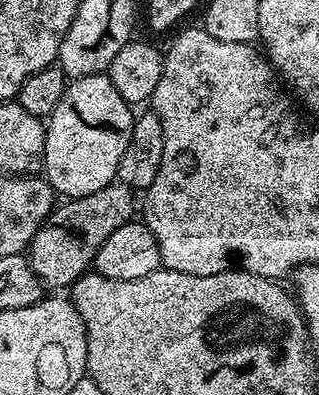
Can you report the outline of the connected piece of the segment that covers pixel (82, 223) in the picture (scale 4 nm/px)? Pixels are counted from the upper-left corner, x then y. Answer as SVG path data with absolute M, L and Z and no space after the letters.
M114 181L95 193L69 199L62 202L65 203L62 206L56 206L27 249L30 267L40 278L42 286L70 288L94 264L103 241L120 225L132 222L135 209L133 198L135 193L132 188Z

